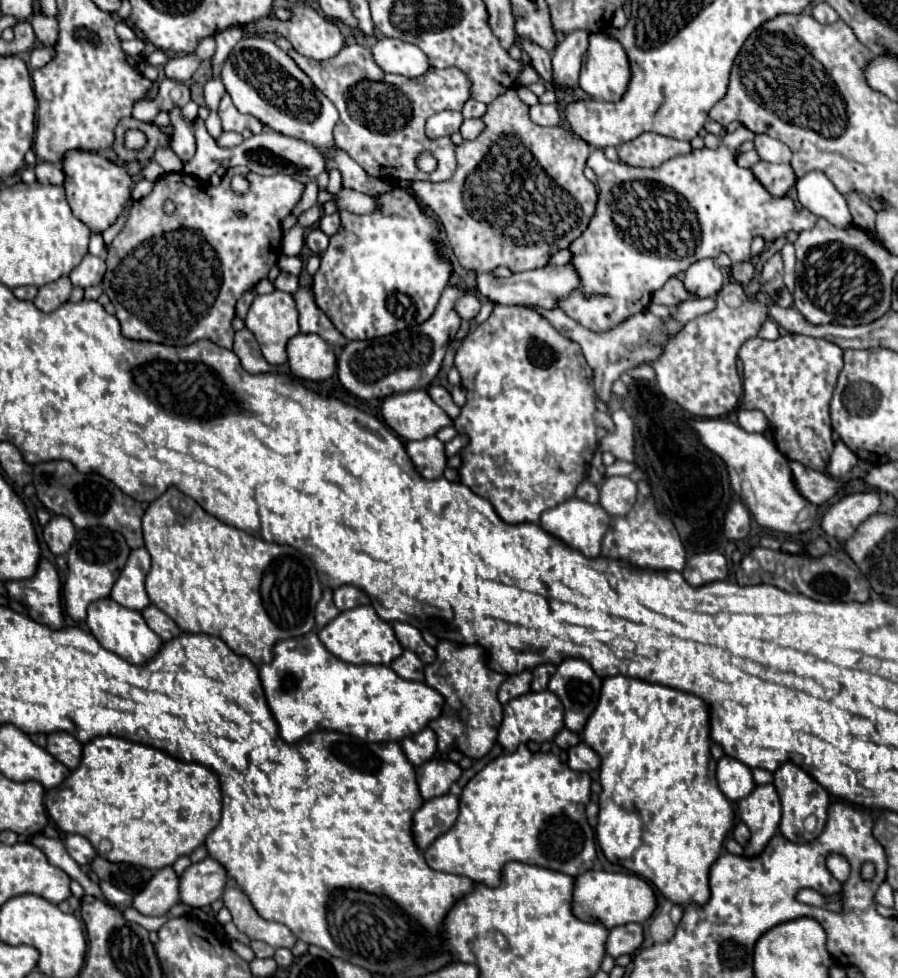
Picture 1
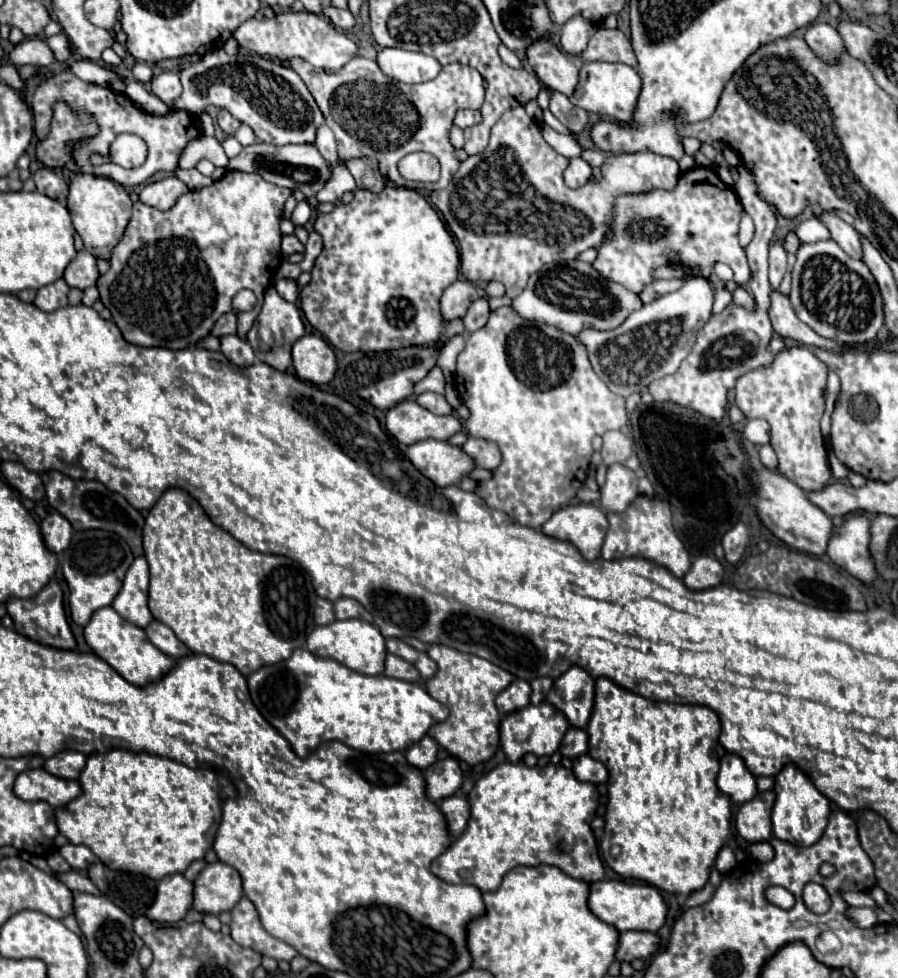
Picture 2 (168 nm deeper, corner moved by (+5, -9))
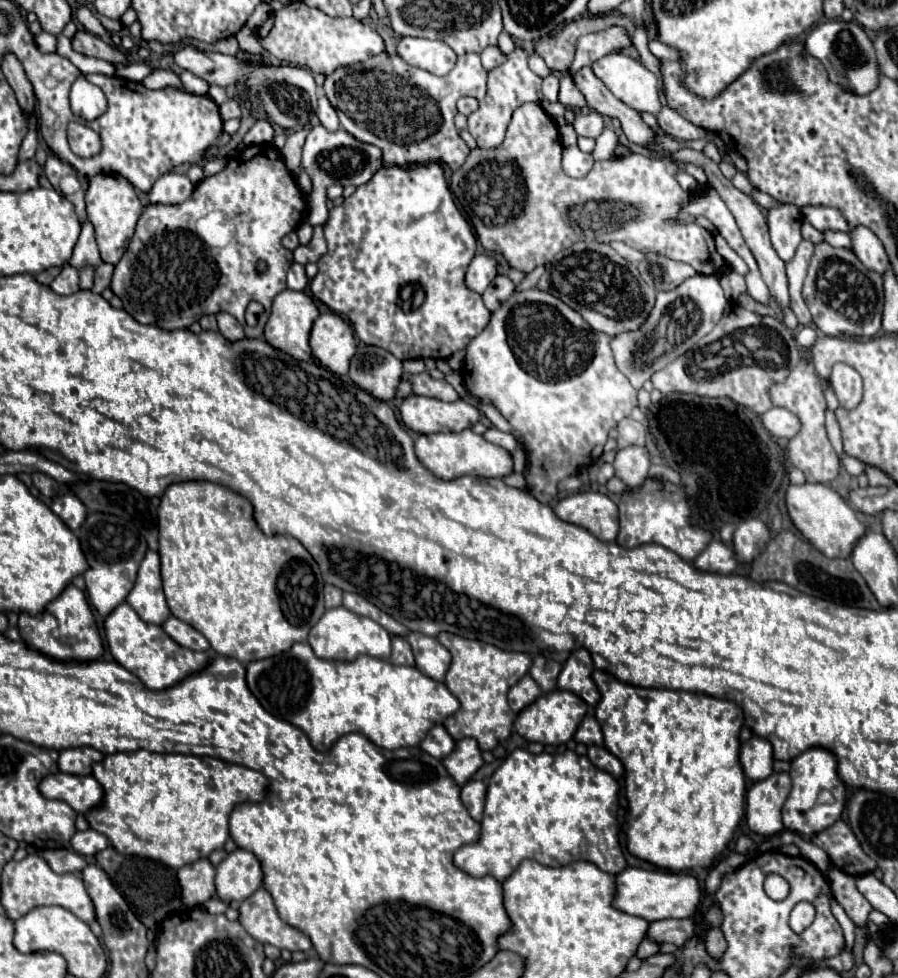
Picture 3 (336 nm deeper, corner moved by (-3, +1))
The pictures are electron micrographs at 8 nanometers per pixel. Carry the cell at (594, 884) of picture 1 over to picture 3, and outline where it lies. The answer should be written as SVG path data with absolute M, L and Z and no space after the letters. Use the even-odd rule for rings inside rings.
M627 867L619 875L615 875L615 897L613 907L643 917L647 921L659 921L659 919L683 919L691 917L697 911L701 899L701 891L697 881L691 875L685 873L667 873L667 871L647 871L647 869L635 869Z

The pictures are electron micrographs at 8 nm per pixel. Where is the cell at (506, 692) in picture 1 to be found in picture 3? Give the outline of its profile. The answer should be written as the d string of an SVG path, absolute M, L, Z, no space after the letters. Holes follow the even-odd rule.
M527 673L519 683L509 689L509 707L513 713L519 713L525 705L531 705L537 697L541 697L541 689L535 679Z

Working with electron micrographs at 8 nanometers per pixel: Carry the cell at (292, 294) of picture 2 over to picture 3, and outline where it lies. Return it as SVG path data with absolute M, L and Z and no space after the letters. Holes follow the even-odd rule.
M293 263L287 273L287 287L295 291L303 291L309 285L309 279L305 275L305 267L299 263Z

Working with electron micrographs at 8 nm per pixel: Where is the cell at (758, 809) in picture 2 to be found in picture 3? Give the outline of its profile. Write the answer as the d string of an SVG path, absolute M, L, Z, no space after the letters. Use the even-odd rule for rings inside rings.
M773 773L757 781L747 793L747 825L757 835L777 835L783 831L781 805L789 795L789 773Z

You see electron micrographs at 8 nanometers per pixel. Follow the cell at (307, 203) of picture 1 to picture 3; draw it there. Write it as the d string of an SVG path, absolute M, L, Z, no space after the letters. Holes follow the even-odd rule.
M299 129L295 133L289 133L287 135L287 143L281 149L283 159L285 159L285 165L287 165L287 169L291 171L295 179L298 178L301 171L301 167L299 167L299 161L301 161L301 145L303 145L307 133L309 133L309 129Z

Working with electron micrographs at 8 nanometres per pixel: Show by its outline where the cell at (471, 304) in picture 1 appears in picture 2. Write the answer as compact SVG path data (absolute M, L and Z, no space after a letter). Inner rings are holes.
M477 299L477 301L473 301L471 307L469 307L469 311L467 311L467 315L463 317L465 329L467 329L469 333L481 329L481 327L487 323L489 313L491 313L491 309L489 309L489 301L487 301L487 299Z

